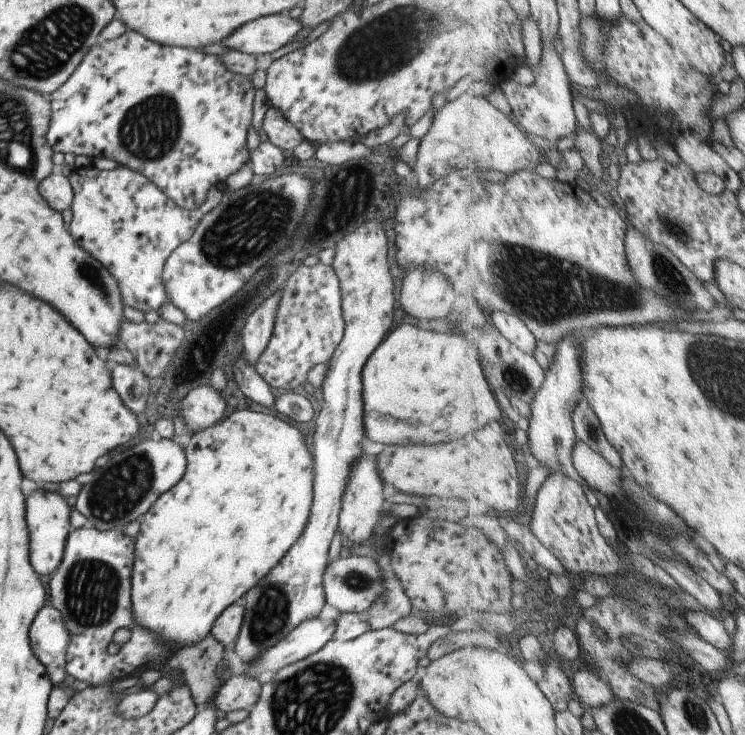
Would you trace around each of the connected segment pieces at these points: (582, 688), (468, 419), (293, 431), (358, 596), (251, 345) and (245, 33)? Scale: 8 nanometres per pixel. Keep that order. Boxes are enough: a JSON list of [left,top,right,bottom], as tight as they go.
[[573,670,619,710],[361,324,504,446],[130,410,314,670],[324,553,384,614],[242,290,284,366],[220,13,304,57]]

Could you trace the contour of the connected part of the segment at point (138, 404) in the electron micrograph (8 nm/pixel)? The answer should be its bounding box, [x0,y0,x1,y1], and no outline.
[111,364,155,413]

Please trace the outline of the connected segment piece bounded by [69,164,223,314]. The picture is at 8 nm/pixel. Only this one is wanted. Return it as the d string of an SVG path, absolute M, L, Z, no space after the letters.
M92 164L75 167L69 182L73 190L69 226L72 238L116 278L124 306L132 306L144 314L160 310L169 301L162 282L166 258L186 242L198 222L220 204L223 188L210 188L202 204L186 210L146 176L123 165L104 171Z

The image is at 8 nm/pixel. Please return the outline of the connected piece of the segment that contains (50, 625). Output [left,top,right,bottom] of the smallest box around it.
[29,606,70,687]

